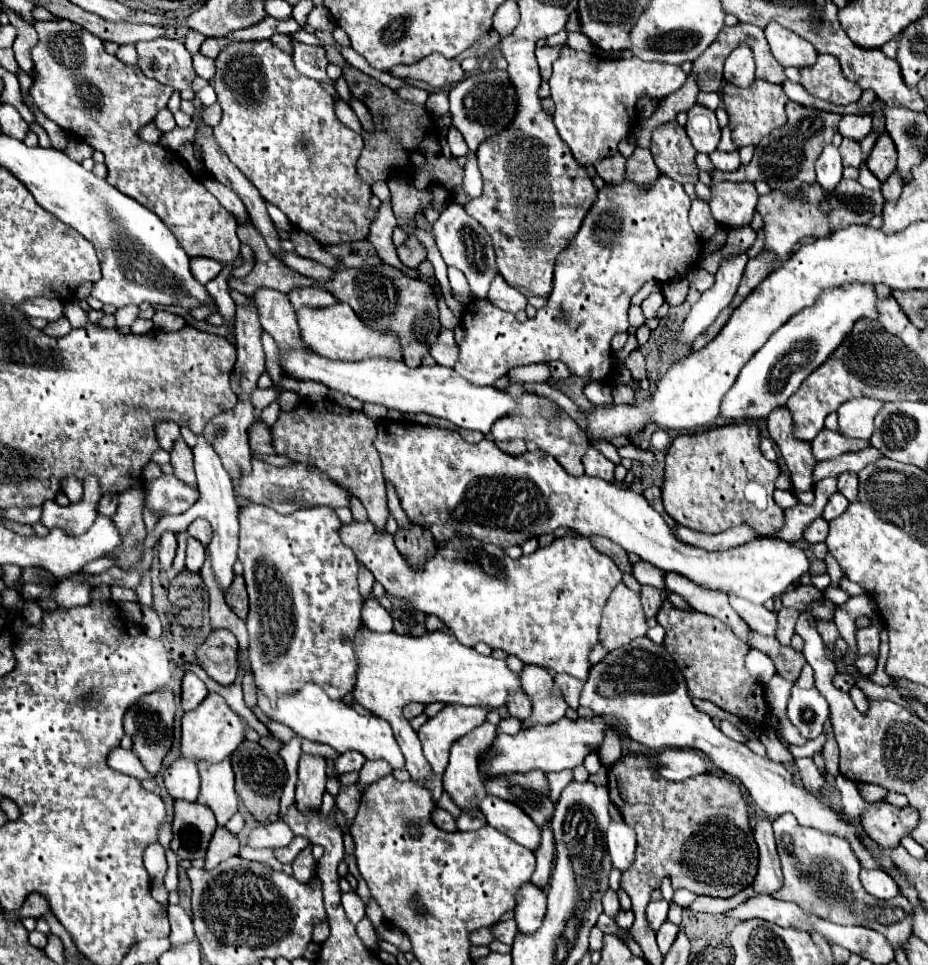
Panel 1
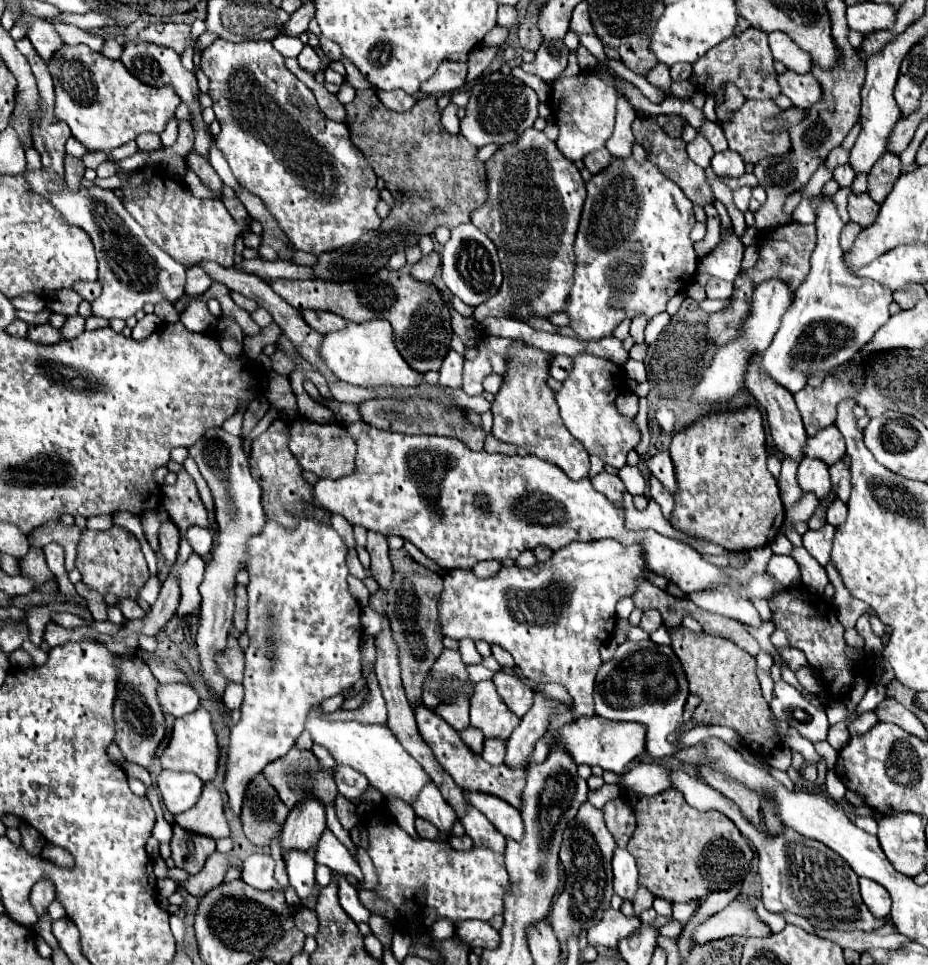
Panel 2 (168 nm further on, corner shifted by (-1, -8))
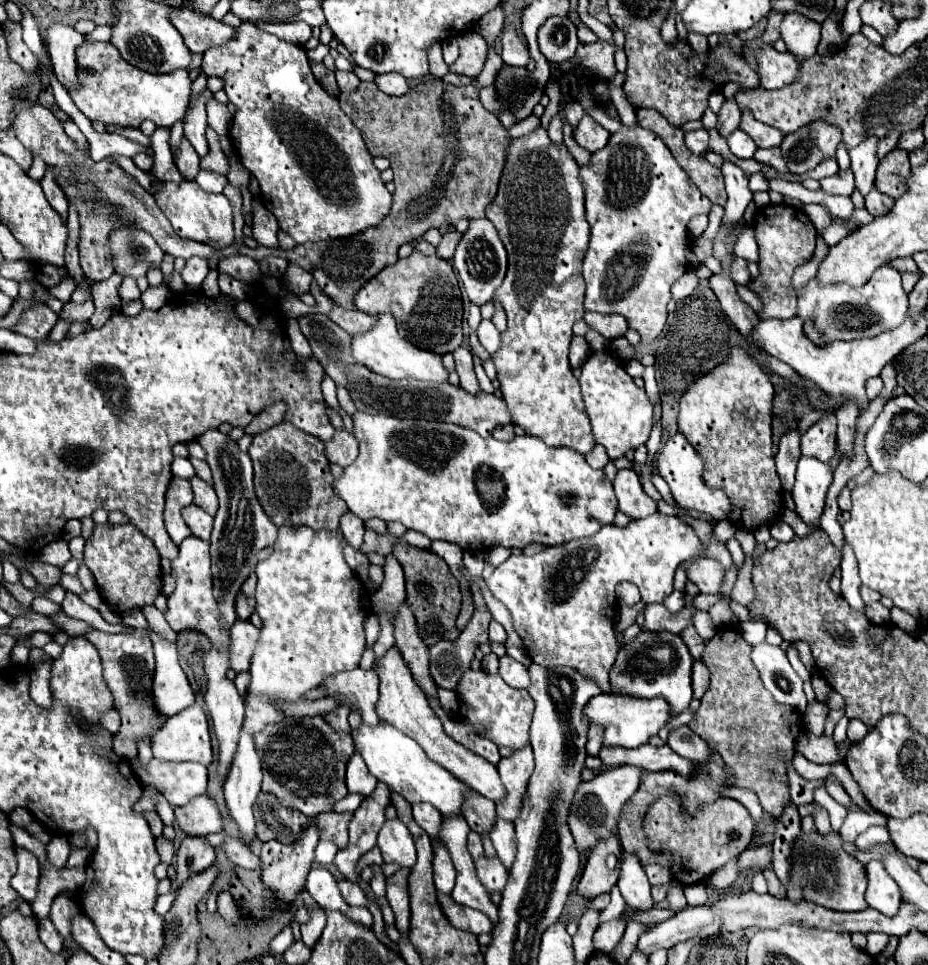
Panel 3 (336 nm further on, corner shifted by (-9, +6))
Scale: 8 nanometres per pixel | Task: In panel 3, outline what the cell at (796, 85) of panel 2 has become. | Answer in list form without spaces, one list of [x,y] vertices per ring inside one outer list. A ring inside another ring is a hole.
[[[755,46],[753,56],[757,60],[757,72],[761,86],[767,90],[783,88],[799,76],[799,64],[791,52],[777,52],[773,46]]]

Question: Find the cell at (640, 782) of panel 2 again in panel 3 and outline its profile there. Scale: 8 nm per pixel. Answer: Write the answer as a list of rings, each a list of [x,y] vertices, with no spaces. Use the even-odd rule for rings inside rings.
[[[619,766],[619,768],[603,770],[593,780],[577,786],[575,796],[571,800],[571,806],[569,806],[567,826],[573,834],[573,840],[575,840],[579,854],[587,854],[591,848],[597,846],[599,840],[607,840],[609,836],[617,834],[615,830],[617,830],[617,820],[619,820],[621,808],[631,798],[631,794],[639,788],[641,774],[643,772],[639,772],[637,768]]]

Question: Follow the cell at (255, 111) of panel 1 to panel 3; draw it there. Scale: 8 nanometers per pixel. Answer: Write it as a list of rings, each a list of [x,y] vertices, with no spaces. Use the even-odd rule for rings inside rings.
[[[243,22],[237,28],[237,38],[203,54],[201,70],[225,82],[225,92],[237,106],[229,132],[231,142],[243,166],[257,178],[263,204],[275,214],[279,228],[297,244],[355,236],[371,226],[379,226],[389,216],[391,194],[381,182],[379,170],[371,164],[363,138],[351,118],[339,108],[339,100],[329,96],[315,80],[305,48],[267,34],[251,22]]]

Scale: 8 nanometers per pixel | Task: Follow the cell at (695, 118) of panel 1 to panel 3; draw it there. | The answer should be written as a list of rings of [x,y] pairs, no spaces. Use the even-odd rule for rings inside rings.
[[[705,128],[701,130],[693,130],[693,132],[685,132],[685,146],[695,152],[695,154],[705,154],[709,148],[709,134]]]

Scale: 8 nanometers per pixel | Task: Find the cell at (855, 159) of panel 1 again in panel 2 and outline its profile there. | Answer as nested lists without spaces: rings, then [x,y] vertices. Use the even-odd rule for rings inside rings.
[[[851,164],[837,166],[837,168],[833,170],[833,178],[835,178],[841,186],[851,186],[851,182],[855,180],[855,170],[851,168]]]

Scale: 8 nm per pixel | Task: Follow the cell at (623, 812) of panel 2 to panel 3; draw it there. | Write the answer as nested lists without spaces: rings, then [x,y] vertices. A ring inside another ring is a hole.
[[[717,630],[711,640],[705,642],[705,652],[701,662],[711,672],[711,684],[697,718],[689,724],[693,732],[701,732],[701,738],[711,748],[709,762],[695,762],[699,772],[695,778],[681,778],[677,772],[645,772],[637,792],[627,800],[619,818],[619,842],[625,852],[635,854],[651,884],[665,884],[673,880],[671,876],[671,856],[667,852],[653,852],[647,848],[643,834],[643,818],[649,806],[665,794],[683,796],[683,808],[695,814],[701,804],[711,804],[721,798],[721,784],[735,784],[757,794],[765,812],[773,818],[783,814],[789,802],[789,778],[785,762],[795,756],[795,738],[803,732],[799,726],[799,714],[787,704],[775,702],[771,692],[763,688],[759,672],[751,664],[751,646],[743,640],[737,630]],[[723,750],[723,756],[717,752]]]

